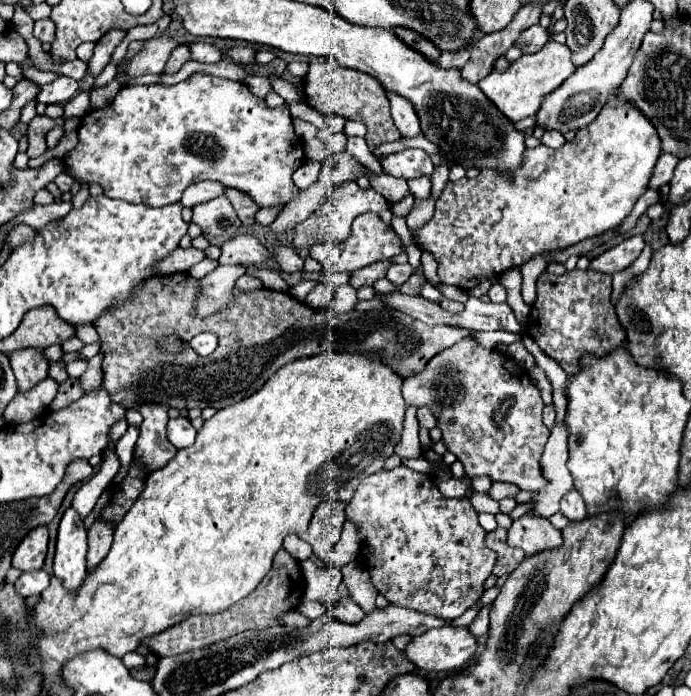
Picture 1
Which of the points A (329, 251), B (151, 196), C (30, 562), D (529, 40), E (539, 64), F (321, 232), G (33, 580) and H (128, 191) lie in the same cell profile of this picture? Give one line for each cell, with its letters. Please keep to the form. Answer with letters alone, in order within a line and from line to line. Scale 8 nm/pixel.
A
B H
C
D
E
F
G

